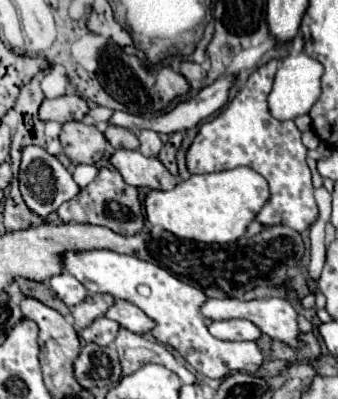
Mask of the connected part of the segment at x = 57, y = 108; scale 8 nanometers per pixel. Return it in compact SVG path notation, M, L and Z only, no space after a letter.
M72 94L72 96L60 96L60 98L52 98L52 100L44 100L40 106L40 120L54 120L54 122L70 122L70 120L82 120L88 112L86 102Z

